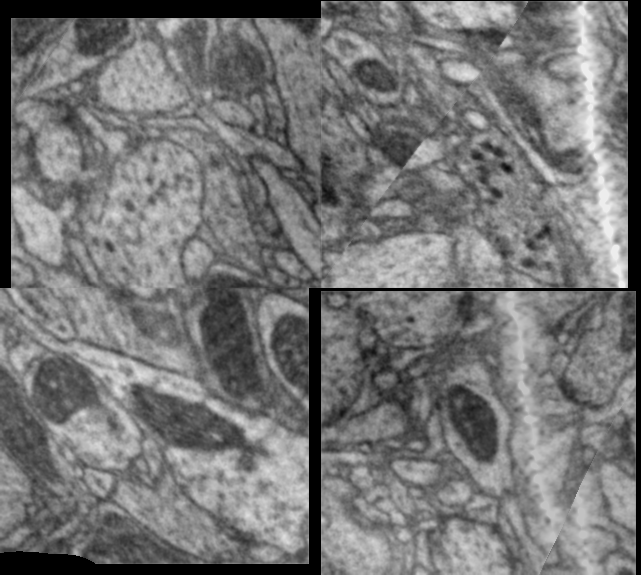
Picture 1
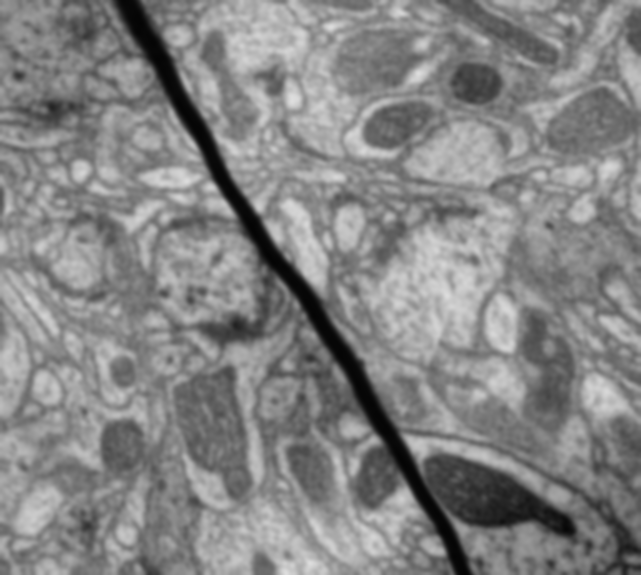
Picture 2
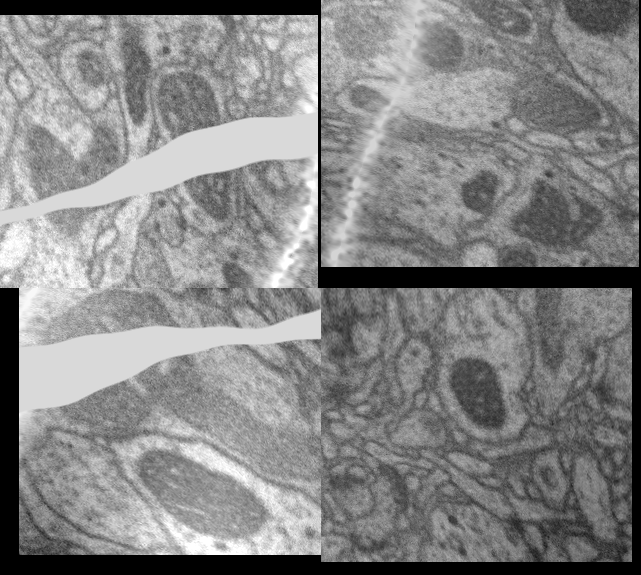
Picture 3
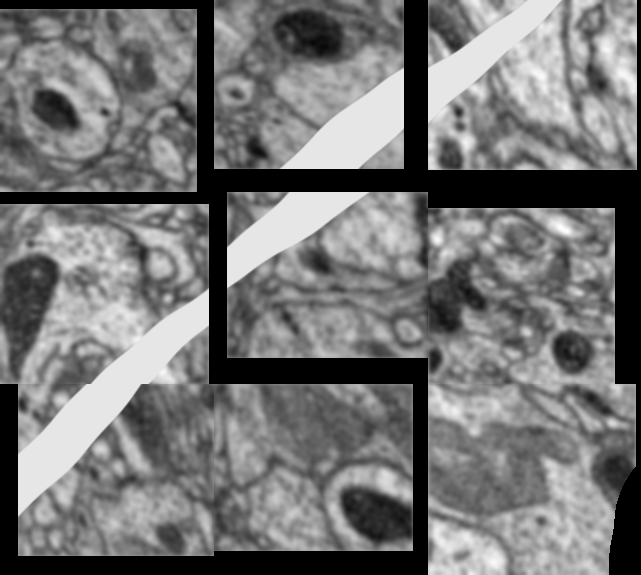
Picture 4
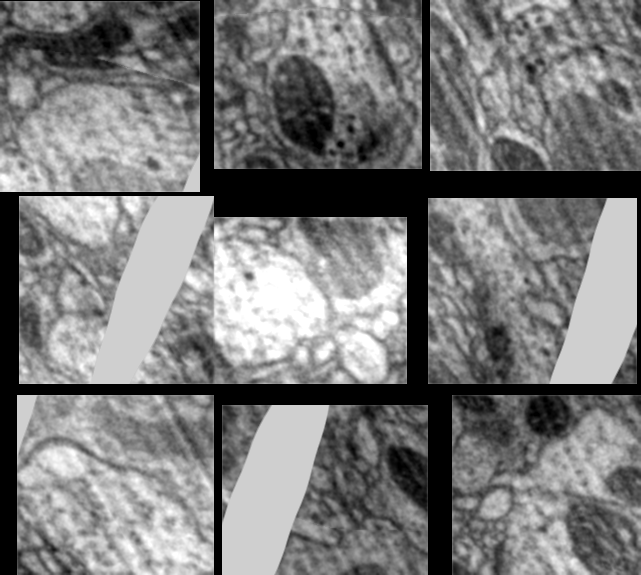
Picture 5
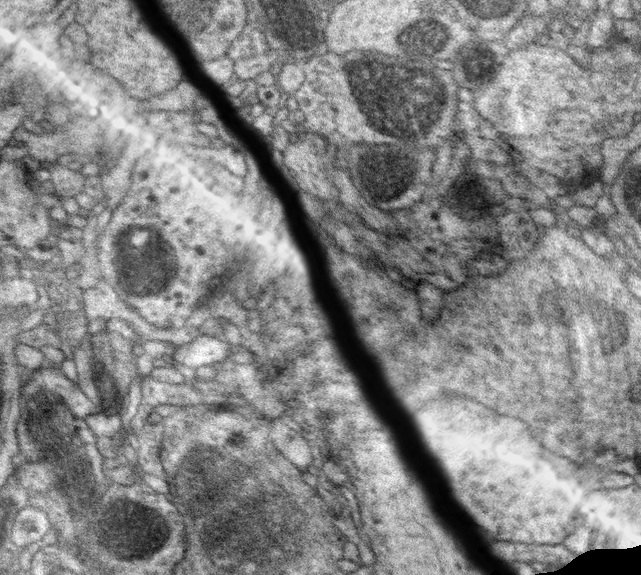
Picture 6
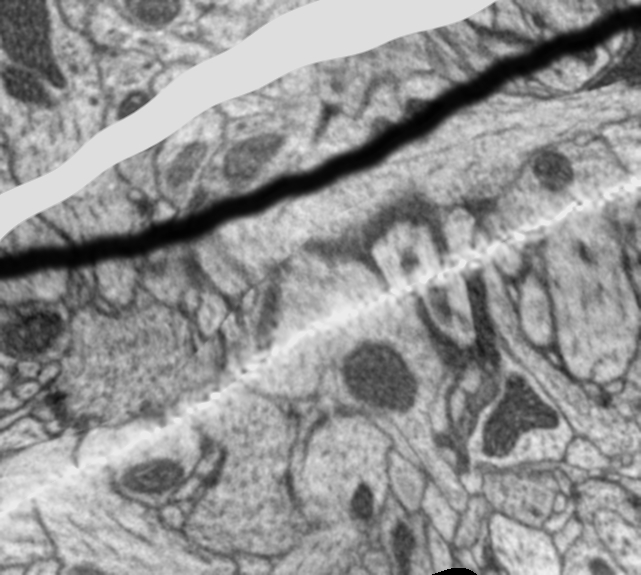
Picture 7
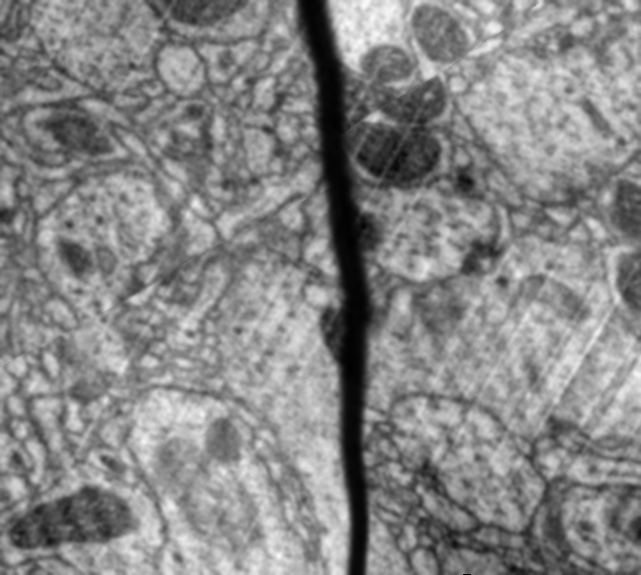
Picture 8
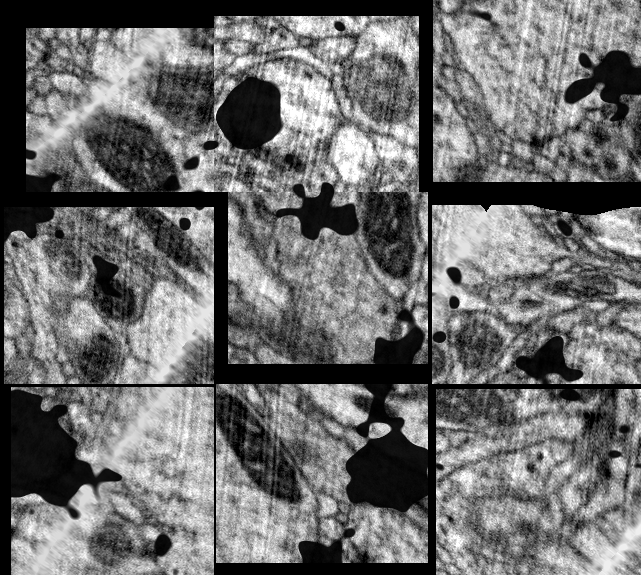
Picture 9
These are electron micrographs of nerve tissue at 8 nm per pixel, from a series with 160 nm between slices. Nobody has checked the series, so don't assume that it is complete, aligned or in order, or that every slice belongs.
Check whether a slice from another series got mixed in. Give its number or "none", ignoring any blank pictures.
7

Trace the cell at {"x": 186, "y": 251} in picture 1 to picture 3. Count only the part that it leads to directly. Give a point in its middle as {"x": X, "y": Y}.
{"x": 480, "y": 262}

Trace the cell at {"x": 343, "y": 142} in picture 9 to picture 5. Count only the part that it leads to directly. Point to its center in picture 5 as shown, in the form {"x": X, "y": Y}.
{"x": 368, "y": 358}

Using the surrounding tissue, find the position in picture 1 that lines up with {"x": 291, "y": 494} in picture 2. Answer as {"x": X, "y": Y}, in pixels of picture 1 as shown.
{"x": 608, "y": 139}

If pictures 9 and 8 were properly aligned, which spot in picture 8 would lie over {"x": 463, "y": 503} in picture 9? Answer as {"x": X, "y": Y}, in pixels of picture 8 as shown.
{"x": 65, "y": 225}

